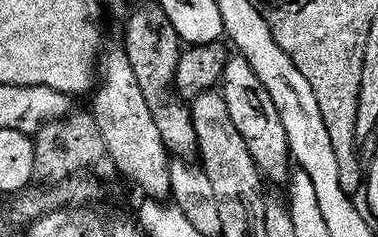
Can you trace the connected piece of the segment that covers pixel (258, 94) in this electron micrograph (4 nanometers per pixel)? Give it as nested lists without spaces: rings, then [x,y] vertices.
[[[241,57],[228,58],[221,80],[221,94],[225,105],[229,105],[229,117],[233,117],[237,133],[245,137],[245,146],[249,148],[249,154],[259,167],[259,174],[268,184],[286,184],[293,170],[289,137],[285,137],[285,125],[281,122],[281,113],[277,113],[277,105],[273,105],[269,89],[261,85],[261,77],[253,73],[249,61]]]

